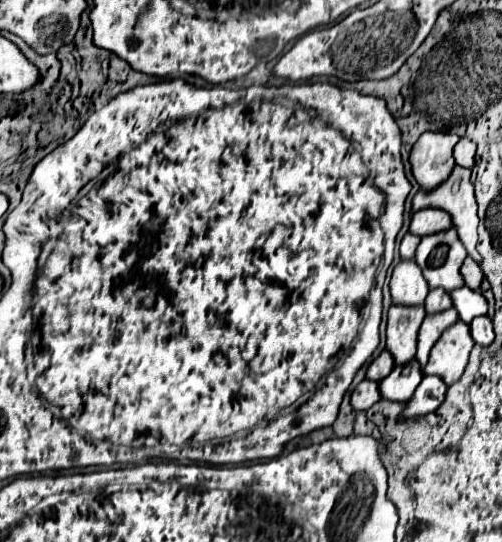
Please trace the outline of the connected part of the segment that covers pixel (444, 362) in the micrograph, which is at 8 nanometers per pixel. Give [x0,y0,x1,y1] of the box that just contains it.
[424,320,474,386]

